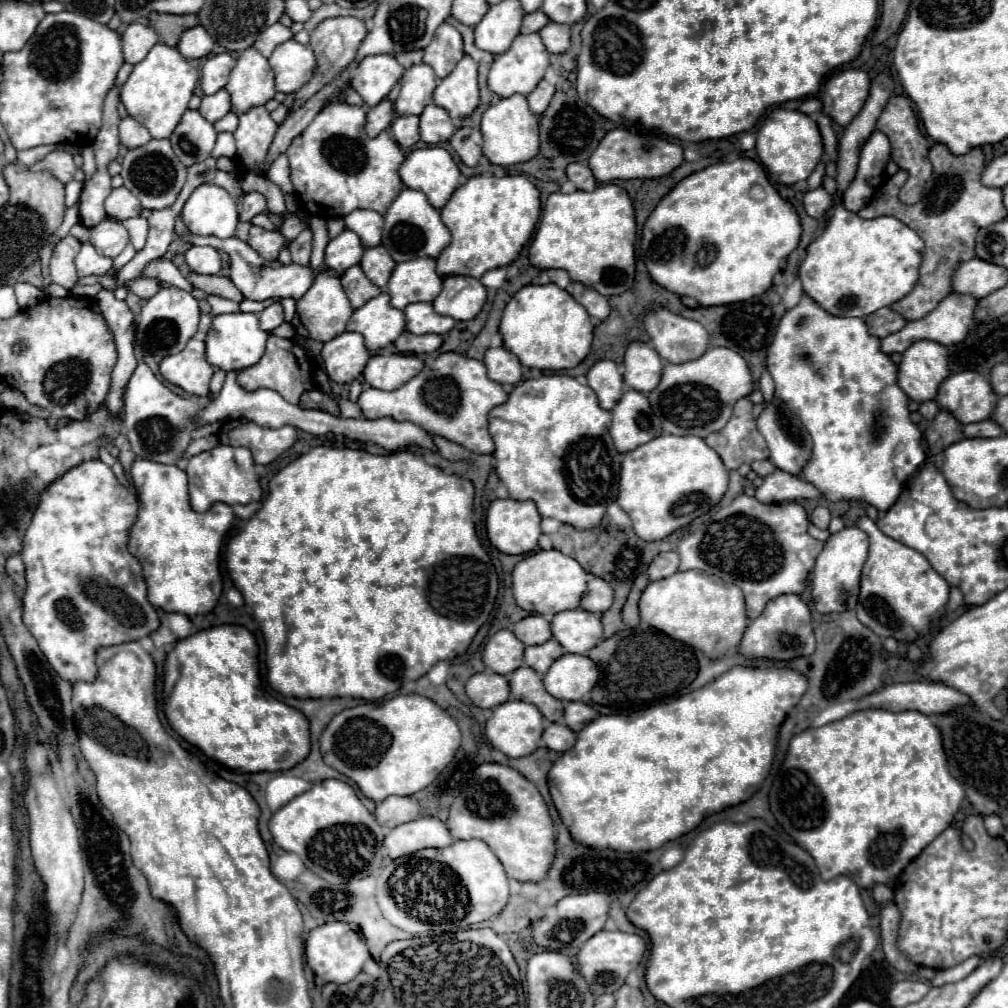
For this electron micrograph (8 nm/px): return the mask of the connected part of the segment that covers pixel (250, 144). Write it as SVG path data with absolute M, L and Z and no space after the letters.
M257 106L247 110L239 116L239 126L235 130L237 140L237 164L247 164L249 170L255 174L259 172L259 166L269 150L269 144L273 142L273 136L277 132L277 124L269 116L265 106Z

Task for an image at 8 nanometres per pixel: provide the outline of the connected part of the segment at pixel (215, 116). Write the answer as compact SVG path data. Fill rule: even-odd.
M225 88L215 92L215 94L211 94L211 96L203 96L203 102L201 102L201 108L199 108L199 112L209 122L217 122L229 110L231 110L231 96L229 96L229 92Z

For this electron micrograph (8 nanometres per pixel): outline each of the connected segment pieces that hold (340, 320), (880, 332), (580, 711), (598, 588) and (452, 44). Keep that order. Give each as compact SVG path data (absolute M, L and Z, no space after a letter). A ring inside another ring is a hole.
M329 270L319 272L313 286L307 290L307 294L301 300L297 300L297 318L301 320L309 338L319 340L319 342L329 342L335 336L343 334L351 314L353 314L353 308L345 296L341 280L339 280L339 276L329 274Z
M881 308L881 310L873 312L873 314L869 314L865 318L865 322L869 326L869 334L873 334L877 338L885 338L885 336L889 336L893 332L899 332L907 324L907 320L899 312L891 310L891 308Z
M567 702L565 704L565 724L573 728L573 732L579 732L587 722L595 720L599 712L585 702Z
M591 578L589 588L581 600L581 608L587 612L605 612L613 604L613 588L601 580L601 578Z
M441 24L435 32L433 42L425 48L423 62L429 64L439 78L451 74L455 64L465 56L461 34L451 24Z

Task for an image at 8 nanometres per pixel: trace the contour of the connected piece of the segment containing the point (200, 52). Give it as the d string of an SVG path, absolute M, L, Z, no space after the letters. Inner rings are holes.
M195 26L195 28L189 28L181 34L179 38L179 44L177 44L177 50L185 56L185 58L203 58L203 56L209 56L211 50L213 50L213 40L211 36L205 32L205 28L201 26Z

